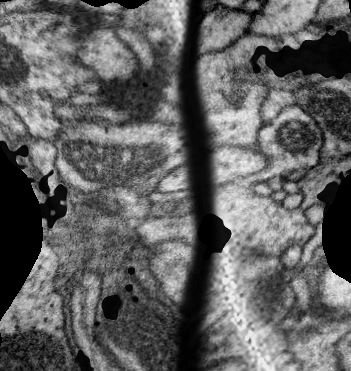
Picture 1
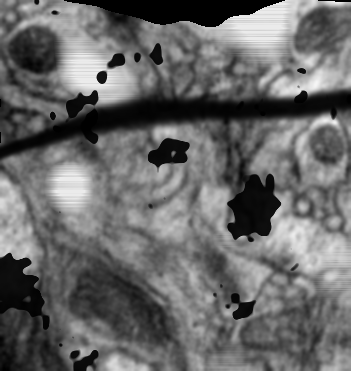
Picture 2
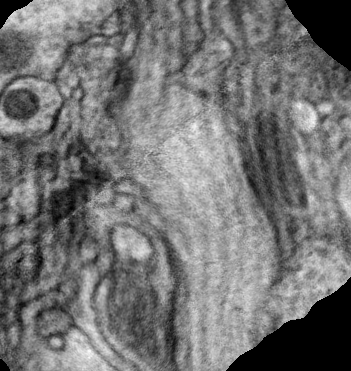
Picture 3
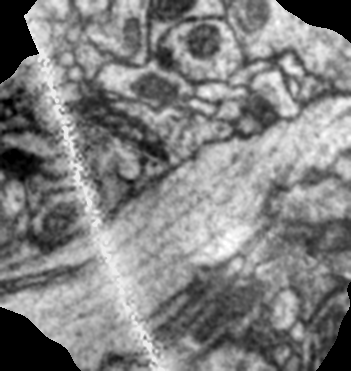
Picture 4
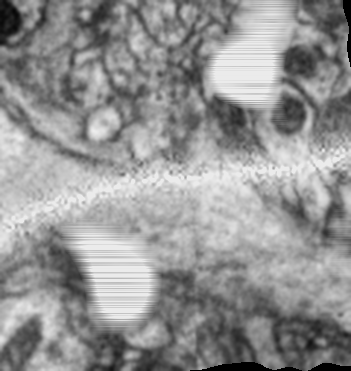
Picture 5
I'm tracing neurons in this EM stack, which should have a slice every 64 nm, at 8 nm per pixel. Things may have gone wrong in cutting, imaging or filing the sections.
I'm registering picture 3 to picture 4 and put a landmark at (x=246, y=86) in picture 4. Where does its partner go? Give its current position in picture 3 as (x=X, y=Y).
(x=76, y=83)

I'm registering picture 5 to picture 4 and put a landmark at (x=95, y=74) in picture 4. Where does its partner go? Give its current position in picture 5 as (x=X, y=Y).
(x=204, y=56)

